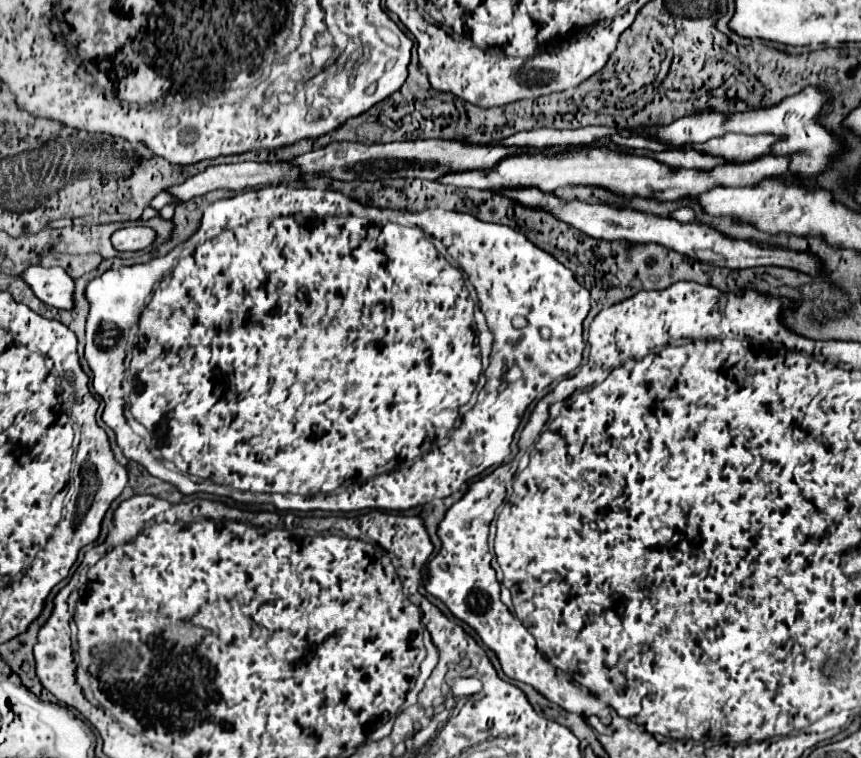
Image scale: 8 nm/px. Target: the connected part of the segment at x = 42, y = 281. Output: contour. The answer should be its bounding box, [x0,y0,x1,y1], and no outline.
[23,266,75,310]

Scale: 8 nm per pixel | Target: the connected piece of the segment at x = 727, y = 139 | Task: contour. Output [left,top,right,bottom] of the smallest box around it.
[701,134,777,162]

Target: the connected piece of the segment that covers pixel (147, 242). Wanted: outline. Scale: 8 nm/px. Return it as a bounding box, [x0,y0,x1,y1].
[111,226,157,250]

